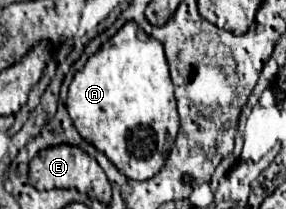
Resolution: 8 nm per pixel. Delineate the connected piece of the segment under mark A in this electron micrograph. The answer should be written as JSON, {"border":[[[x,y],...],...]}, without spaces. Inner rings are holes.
{"border":[[[125,23],[109,41],[101,45],[95,55],[87,59],[85,67],[75,73],[69,85],[67,111],[77,131],[89,143],[95,143],[95,147],[99,147],[99,151],[103,151],[123,175],[139,181],[155,177],[161,171],[179,131],[177,103],[161,41],[147,35],[137,23]]]}

